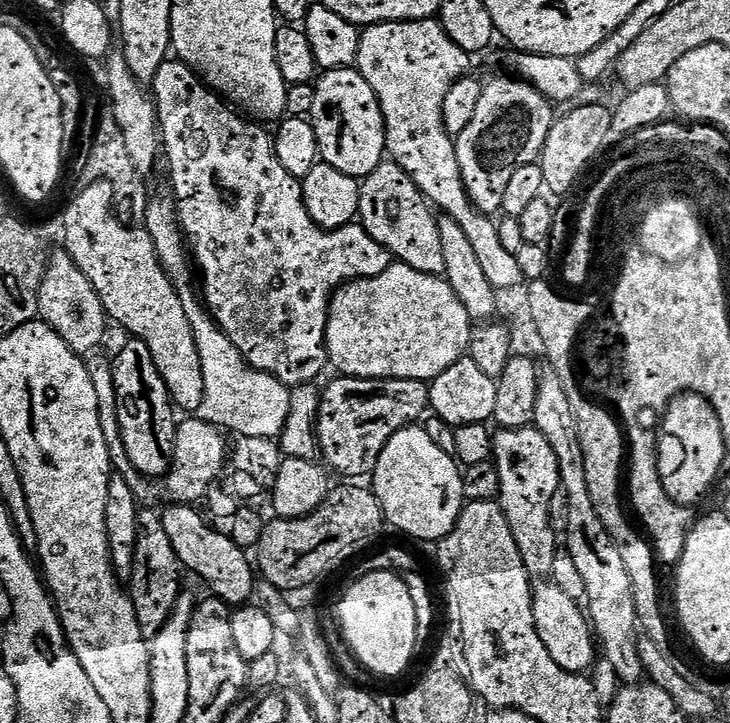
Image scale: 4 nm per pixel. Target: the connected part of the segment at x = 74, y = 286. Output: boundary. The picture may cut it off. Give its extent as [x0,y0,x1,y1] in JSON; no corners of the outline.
[39,250,110,354]

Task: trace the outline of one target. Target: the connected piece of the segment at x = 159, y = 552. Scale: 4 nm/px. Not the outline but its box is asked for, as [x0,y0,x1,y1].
[130,510,182,638]

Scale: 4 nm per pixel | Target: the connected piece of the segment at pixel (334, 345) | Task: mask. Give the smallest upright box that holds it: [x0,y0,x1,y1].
[326,267,474,382]

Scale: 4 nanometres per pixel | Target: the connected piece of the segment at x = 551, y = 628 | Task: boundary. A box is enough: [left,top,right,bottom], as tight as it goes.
[532,582,598,673]

